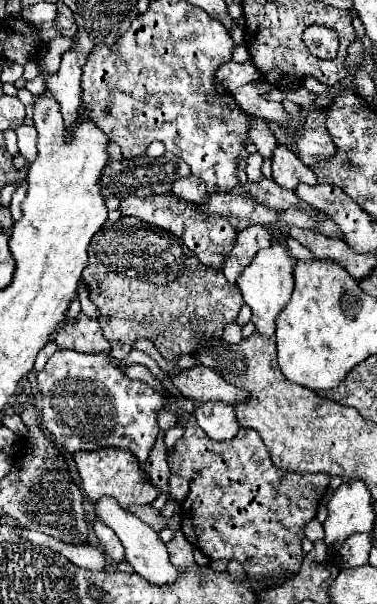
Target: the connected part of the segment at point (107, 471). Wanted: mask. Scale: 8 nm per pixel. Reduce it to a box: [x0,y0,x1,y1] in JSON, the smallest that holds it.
[73,449,159,509]

